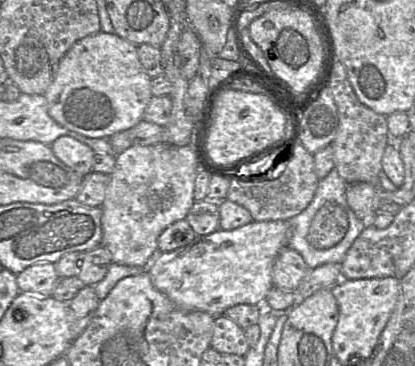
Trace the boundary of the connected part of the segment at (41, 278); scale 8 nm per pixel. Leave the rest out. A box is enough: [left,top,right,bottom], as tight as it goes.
[16,262,59,297]

